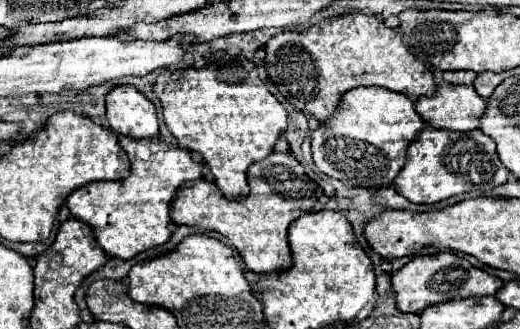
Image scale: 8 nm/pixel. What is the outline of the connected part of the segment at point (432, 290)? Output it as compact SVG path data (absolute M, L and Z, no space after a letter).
M438 252L434 256L416 256L400 270L392 274L392 292L396 298L396 308L400 312L422 312L424 308L436 302L460 300L470 296L492 296L500 290L504 282L480 268L474 268L466 258L460 258L454 252Z

